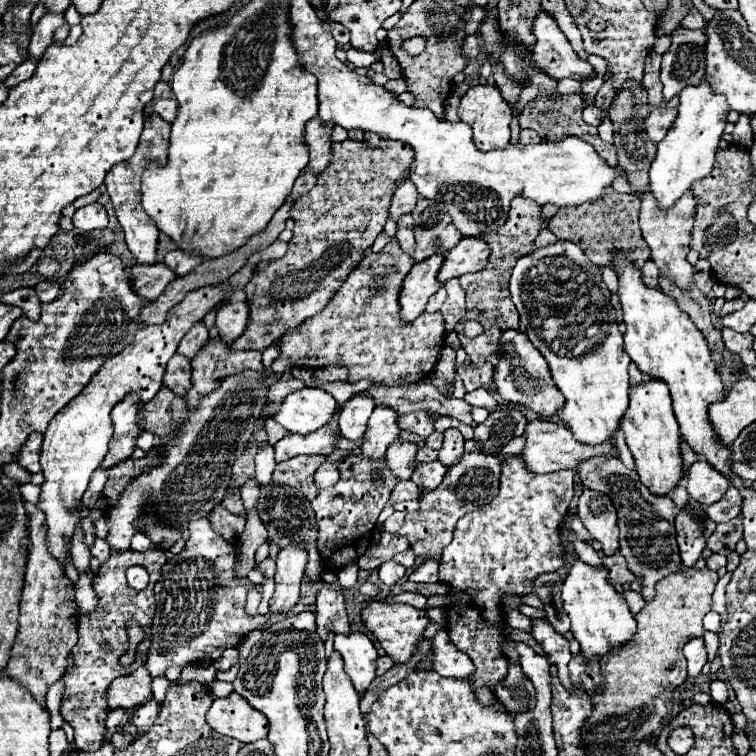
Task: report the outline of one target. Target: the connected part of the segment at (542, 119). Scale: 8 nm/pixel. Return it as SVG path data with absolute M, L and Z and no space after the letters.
M570 94L570 96L554 96L554 98L534 98L520 114L520 128L532 128L536 130L544 140L558 140L558 136L580 136L582 140L590 142L596 152L608 162L608 164L616 164L616 148L614 144L602 142L598 136L598 128L590 126L582 120L582 110L584 110L584 102L578 94Z

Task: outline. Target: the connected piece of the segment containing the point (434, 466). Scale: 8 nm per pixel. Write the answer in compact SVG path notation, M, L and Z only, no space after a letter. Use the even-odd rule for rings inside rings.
M434 460L430 464L416 464L416 470L410 480L420 488L422 494L426 494L426 492L432 492L434 488L440 486L446 470L448 468L442 466L438 460Z

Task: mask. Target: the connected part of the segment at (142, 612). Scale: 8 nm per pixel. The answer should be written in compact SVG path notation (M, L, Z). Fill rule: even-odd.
M148 550L148 552L110 552L110 560L98 568L98 578L94 578L92 588L100 596L98 608L90 616L80 616L78 620L78 644L72 650L74 656L74 666L64 674L64 700L60 706L60 714L64 716L66 722L74 728L74 744L78 750L88 750L94 752L102 746L104 734L106 734L106 714L108 714L108 704L104 698L104 692L108 684L126 674L136 670L138 666L144 666L146 662L146 652L150 648L150 622L156 610L156 600L154 600L154 584L160 578L160 568L164 566L166 558L158 556L158 550ZM134 564L146 566L150 574L150 584L146 590L134 590L126 584L126 570ZM136 620L136 624L144 630L144 640L136 648L136 662L130 666L130 670L122 668L118 658L128 650L128 632L126 632L126 622Z

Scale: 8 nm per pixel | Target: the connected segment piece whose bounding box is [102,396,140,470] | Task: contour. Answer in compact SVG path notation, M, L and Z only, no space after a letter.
M126 396L126 400L122 400L112 410L114 436L110 440L110 450L102 462L102 470L110 470L112 466L130 458L130 454L134 452L134 438L140 432L140 428L136 424L138 410L140 410L140 404L138 404L138 400L134 400L134 396Z

